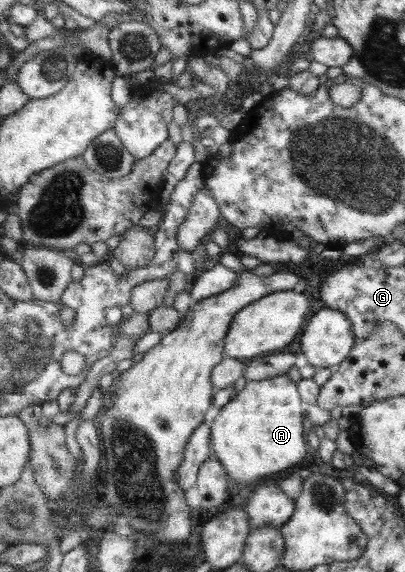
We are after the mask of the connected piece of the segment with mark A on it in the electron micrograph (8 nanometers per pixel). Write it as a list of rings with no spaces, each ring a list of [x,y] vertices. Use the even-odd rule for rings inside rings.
[[[286,373],[262,380],[248,380],[244,387],[210,416],[210,452],[240,486],[282,472],[306,456],[304,404]]]

